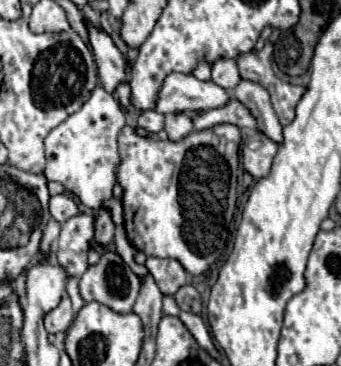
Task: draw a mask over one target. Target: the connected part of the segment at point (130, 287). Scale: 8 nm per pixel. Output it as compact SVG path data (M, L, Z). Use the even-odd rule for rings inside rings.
M102 251L102 257L96 265L90 265L80 279L80 295L86 303L98 301L108 305L118 313L130 313L138 297L140 279L138 275L122 261L114 251ZM114 267L122 267L122 275L108 279L108 273Z

